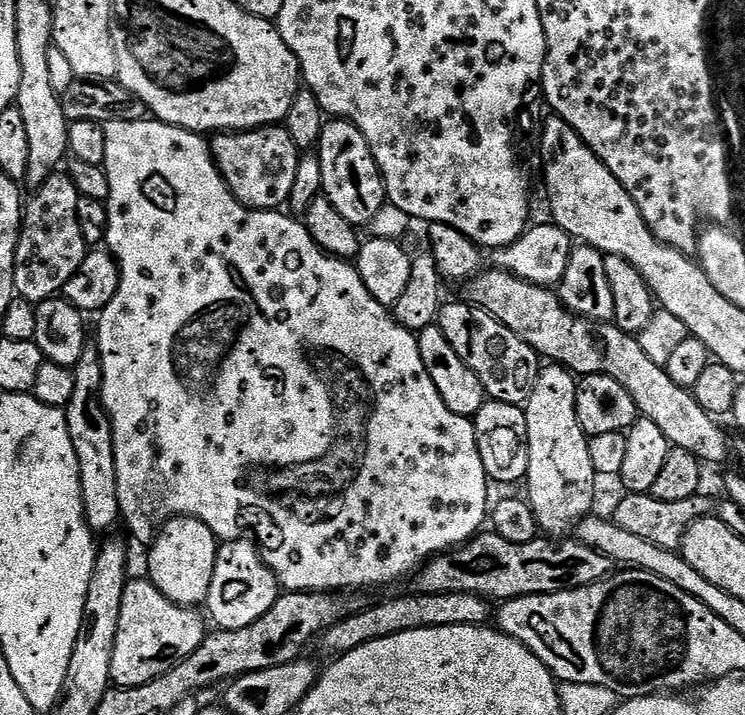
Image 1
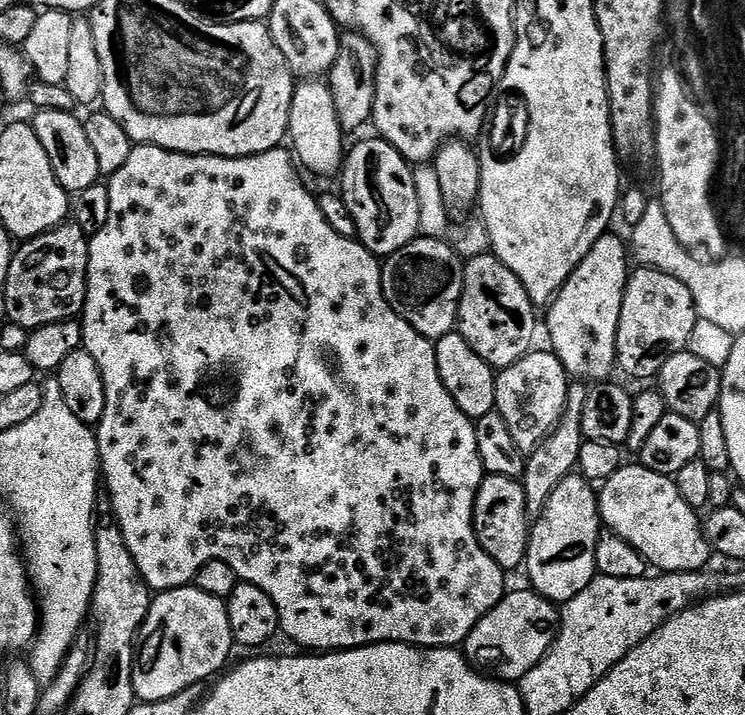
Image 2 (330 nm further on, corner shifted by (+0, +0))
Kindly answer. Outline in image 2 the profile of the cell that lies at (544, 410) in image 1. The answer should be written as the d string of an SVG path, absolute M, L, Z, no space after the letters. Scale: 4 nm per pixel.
M579 474L567 476L562 482L558 482L558 490L550 494L544 509L535 517L530 528L526 569L528 568L528 580L532 583L529 584L531 591L546 600L551 600L557 606L570 602L570 598L578 598L578 594L582 594L582 590L586 590L586 586L590 586L590 582L598 574L596 547L601 531L602 521L597 489Z

